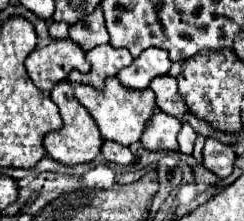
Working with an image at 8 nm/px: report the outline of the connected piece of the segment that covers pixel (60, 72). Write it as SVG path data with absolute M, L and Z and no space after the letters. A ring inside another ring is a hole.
M52 38L44 48L36 48L26 58L28 76L46 94L50 94L52 84L56 84L56 80L68 78L70 70L90 70L90 64L84 58L84 50L78 48L78 44L70 38Z

